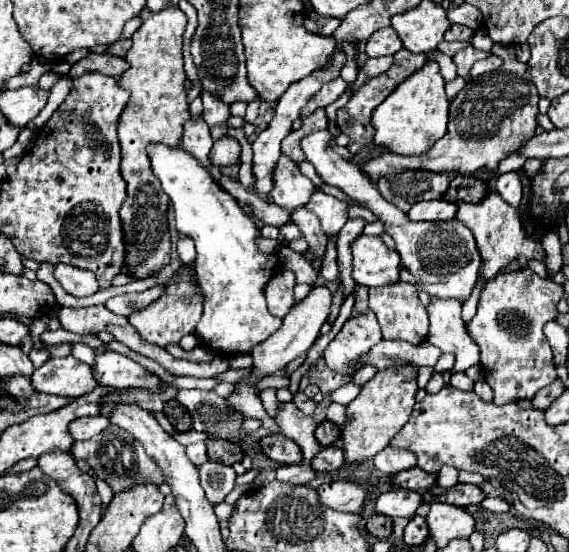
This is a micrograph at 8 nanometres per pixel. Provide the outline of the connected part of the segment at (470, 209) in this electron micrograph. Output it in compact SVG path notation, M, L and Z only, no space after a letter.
M490 187L490 191L482 197L482 201L478 203L456 203L458 211L456 211L456 221L464 223L476 237L480 255L482 255L482 269L480 275L484 279L492 279L500 273L502 267L506 267L512 259L520 259L522 267L526 267L528 259L544 259L544 249L540 243L536 243L532 237L526 235L522 223L520 223L520 215L518 209L510 207L500 195L498 191L494 191Z

